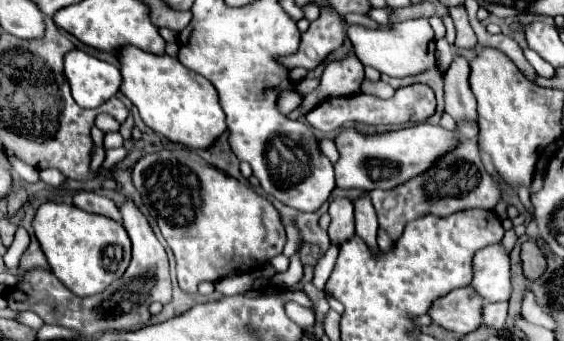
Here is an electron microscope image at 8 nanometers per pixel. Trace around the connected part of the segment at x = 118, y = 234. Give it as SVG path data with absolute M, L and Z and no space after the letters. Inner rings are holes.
M45 201L33 219L35 235L57 279L75 295L89 297L105 291L129 267L131 239L119 221L87 213L65 201Z

